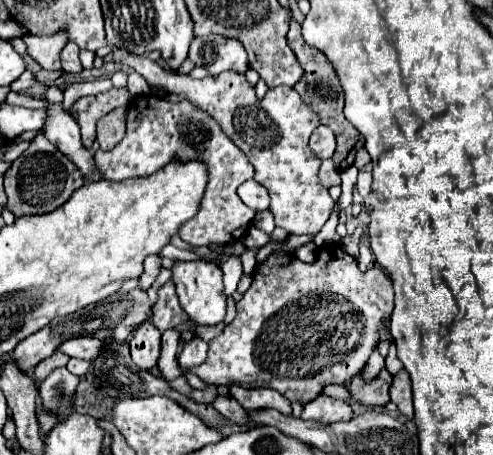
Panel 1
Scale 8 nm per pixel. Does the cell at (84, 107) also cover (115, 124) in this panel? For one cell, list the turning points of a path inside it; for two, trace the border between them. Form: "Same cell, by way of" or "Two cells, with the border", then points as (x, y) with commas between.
Two cells, with the border (96, 140), (97, 122), (99, 122), (99, 120), (103, 116), (106, 116), (109, 112), (111, 112), (111, 110), (114, 110), (115, 108), (128, 107)

